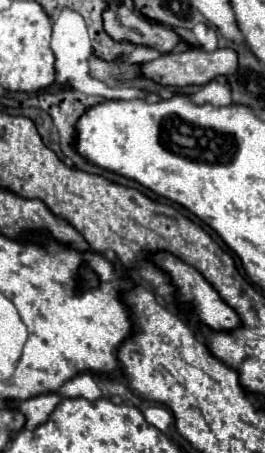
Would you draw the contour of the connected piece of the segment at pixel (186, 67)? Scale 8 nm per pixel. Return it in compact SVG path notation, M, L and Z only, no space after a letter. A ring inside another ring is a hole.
M230 47L216 49L212 53L208 53L204 49L192 49L186 53L160 55L158 59L144 63L142 73L144 73L144 77L154 79L156 83L166 85L166 87L186 87L186 85L206 85L218 75L232 75L232 71L236 71L236 67L238 67L238 53Z

